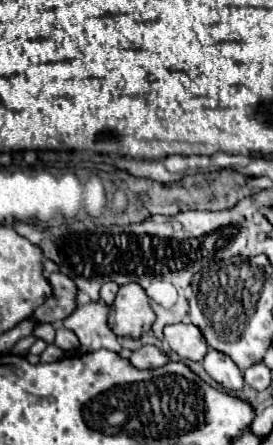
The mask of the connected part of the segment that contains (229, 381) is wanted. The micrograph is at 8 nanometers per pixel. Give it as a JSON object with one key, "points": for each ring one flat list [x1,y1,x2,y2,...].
{"points":[[209,349,207,357,203,359,203,367,209,373,209,377,223,385,227,391,243,389,241,369,229,357,223,357,223,353,215,353,215,349]]}

